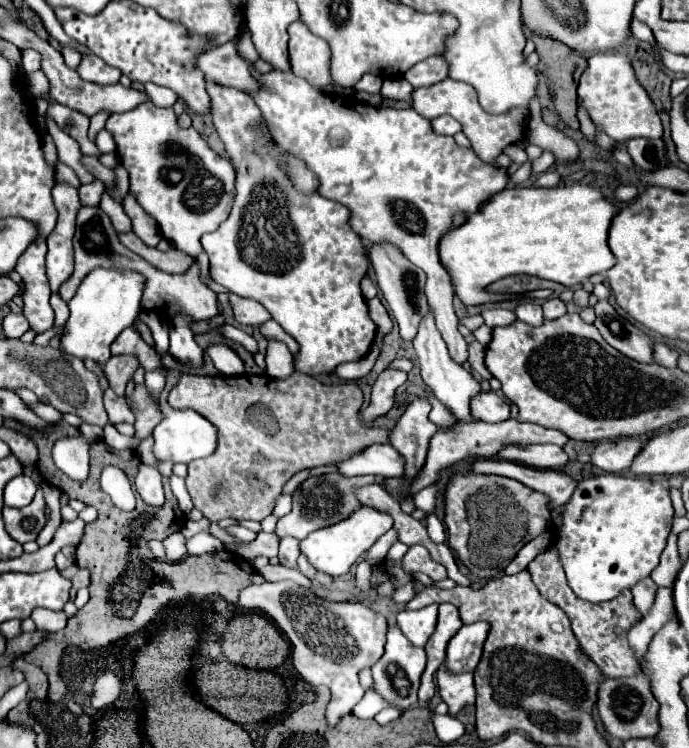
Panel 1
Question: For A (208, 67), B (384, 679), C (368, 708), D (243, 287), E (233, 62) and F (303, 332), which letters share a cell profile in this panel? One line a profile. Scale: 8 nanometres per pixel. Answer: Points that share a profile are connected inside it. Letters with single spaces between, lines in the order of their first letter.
A E
B
C
D F

